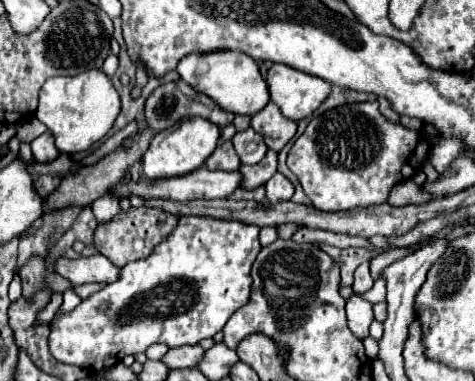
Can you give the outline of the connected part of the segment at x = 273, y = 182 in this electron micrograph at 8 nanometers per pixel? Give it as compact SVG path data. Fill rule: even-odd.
M276 172L264 186L266 186L266 196L268 196L268 200L270 200L272 204L290 200L292 194L294 194L292 182L290 182L286 176L282 176L280 172Z

